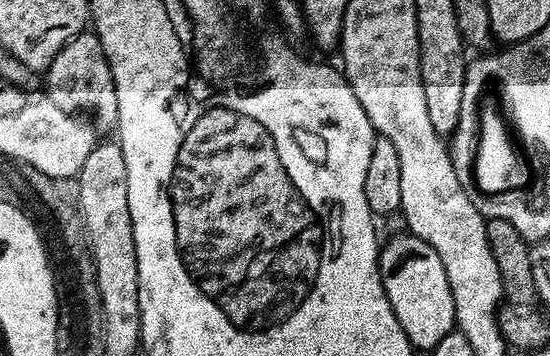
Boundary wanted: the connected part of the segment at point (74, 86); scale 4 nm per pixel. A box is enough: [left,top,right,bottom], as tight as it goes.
[45,33,119,128]

